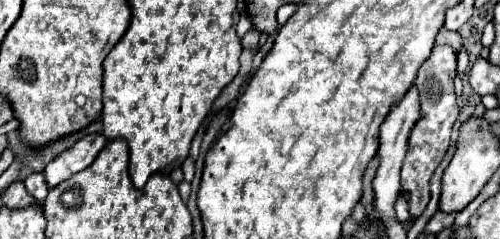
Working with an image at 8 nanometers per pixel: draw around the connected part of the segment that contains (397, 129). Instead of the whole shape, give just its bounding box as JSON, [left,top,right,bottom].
[374,86,420,222]

